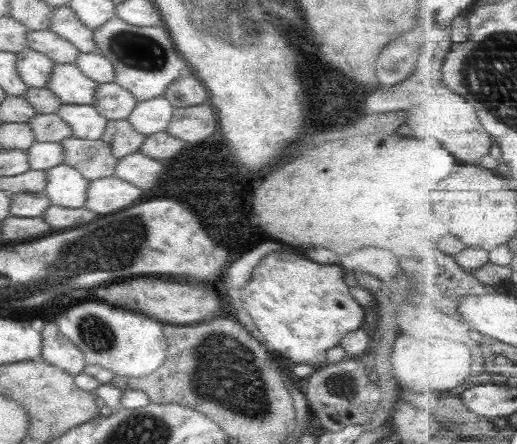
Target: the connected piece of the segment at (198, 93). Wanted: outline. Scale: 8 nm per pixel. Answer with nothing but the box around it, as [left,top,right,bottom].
[163,73,206,109]

